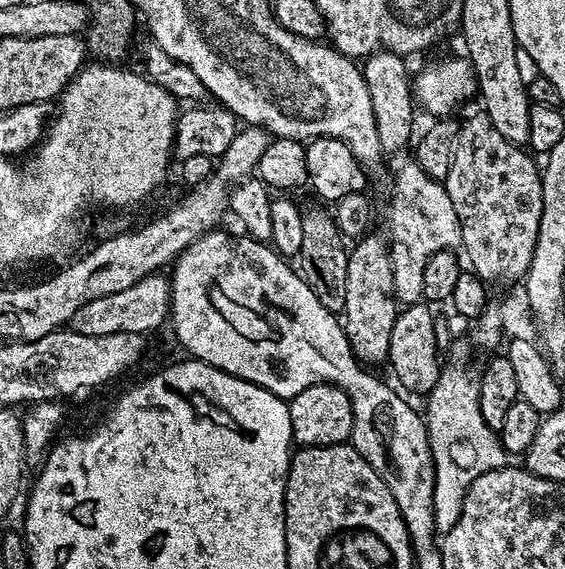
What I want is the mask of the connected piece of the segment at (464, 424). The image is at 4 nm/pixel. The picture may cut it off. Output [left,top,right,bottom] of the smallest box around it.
[426,340,506,534]

